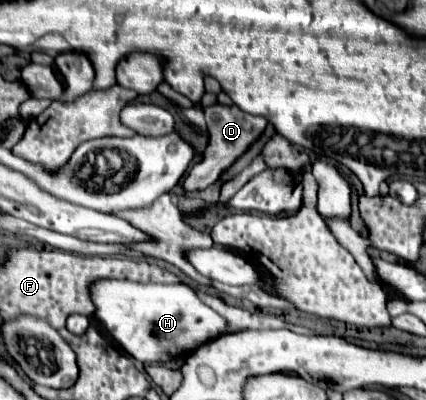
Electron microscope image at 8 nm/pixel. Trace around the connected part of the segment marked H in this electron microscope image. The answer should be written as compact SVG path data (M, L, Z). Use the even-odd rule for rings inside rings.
M97 281L90 287L91 299L96 306L95 318L123 351L143 365L167 363L171 359L189 355L201 345L227 335L227 321L207 307L183 283L133 283L133 281Z

